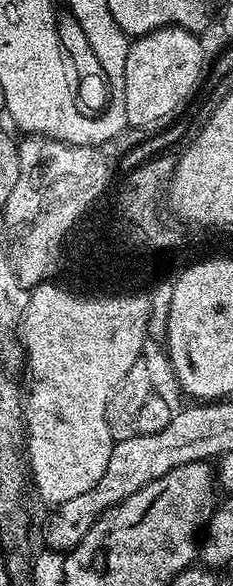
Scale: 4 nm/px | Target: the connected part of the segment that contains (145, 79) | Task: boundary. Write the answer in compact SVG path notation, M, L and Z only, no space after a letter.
M163 26L152 33L144 34L129 43L125 73L126 120L132 122L137 130L124 128L118 136L112 136L104 144L107 155L122 150L128 144L145 140L160 129L165 129L165 117L171 112L179 113L186 100L193 94L206 68L199 35L180 26Z

